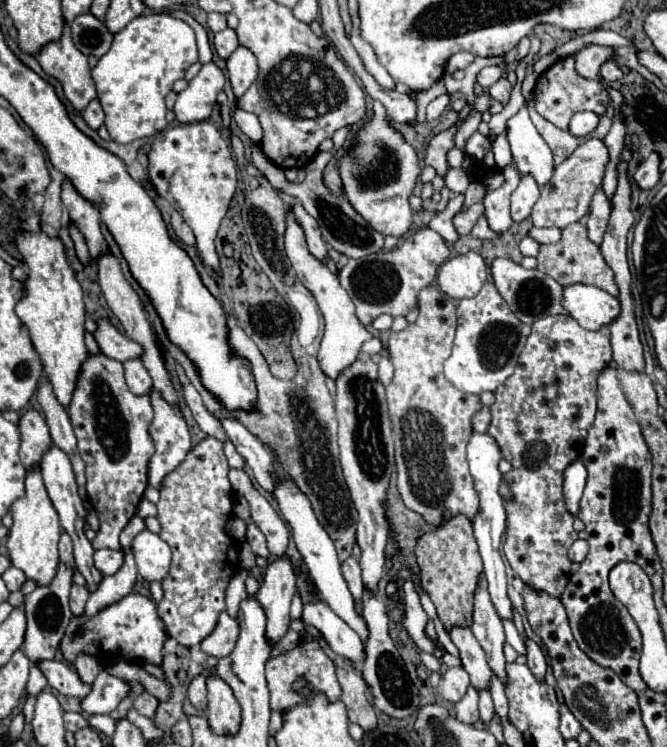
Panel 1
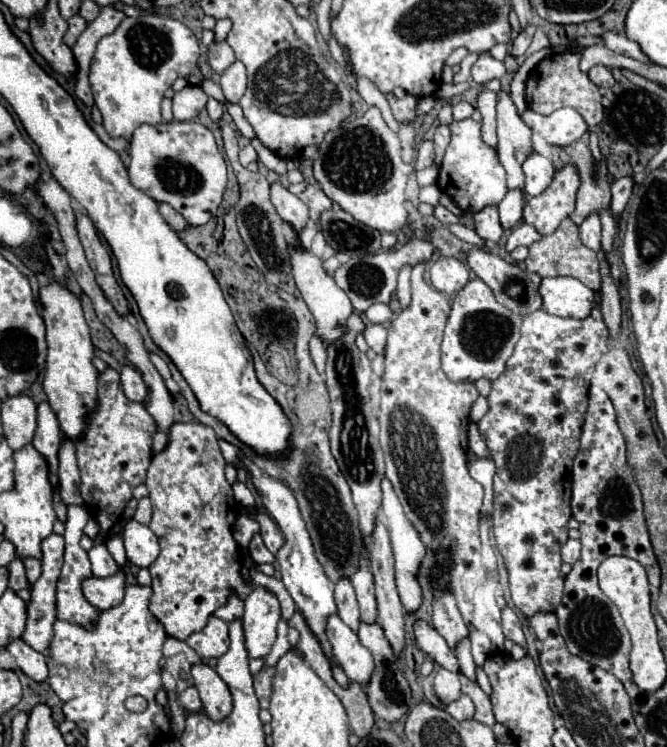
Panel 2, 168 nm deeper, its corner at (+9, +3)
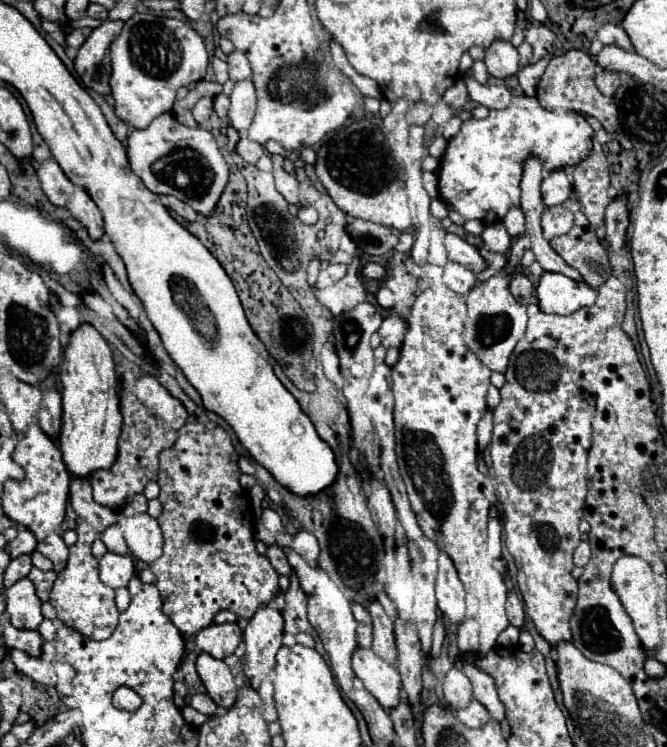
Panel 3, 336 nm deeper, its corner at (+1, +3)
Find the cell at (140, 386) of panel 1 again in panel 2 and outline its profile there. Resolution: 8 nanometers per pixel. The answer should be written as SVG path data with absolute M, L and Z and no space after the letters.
M124 366L120 378L122 378L122 388L124 388L126 398L132 402L144 402L148 390L146 390L146 384L142 380L142 374L132 366Z

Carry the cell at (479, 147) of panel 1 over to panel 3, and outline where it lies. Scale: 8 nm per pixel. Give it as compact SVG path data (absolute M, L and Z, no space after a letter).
M518 96L518 98L512 100L512 104L510 104L508 108L504 108L504 110L490 110L490 116L484 118L484 120L472 116L472 118L468 118L468 120L462 122L460 130L448 140L448 148L446 148L446 152L444 152L444 156L442 156L442 162L440 162L440 176L438 176L438 180L440 180L440 194L442 194L442 198L448 200L448 204L450 204L454 210L458 210L466 220L474 218L474 220L480 220L480 222L494 222L494 220L502 218L502 216L508 212L510 206L518 206L518 198L520 198L518 182L520 182L520 172L522 172L520 162L524 160L526 154L536 154L538 158L542 158L544 164L546 164L546 168L560 168L560 166L566 166L566 164L576 164L576 162L580 162L580 160L584 160L584 158L588 156L588 152L590 152L590 148L592 148L592 136L594 136L594 130L592 130L588 118L582 116L580 112L548 112L548 110L544 110L544 108L538 104L536 98Z

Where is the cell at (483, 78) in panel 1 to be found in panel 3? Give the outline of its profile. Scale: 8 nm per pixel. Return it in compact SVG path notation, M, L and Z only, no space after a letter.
M494 42L490 48L486 48L484 64L488 68L488 74L494 78L500 78L500 80L514 76L520 70L518 52L508 42Z

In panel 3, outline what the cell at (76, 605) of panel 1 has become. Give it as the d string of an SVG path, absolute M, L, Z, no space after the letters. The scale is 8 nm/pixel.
M82 518L76 520L74 530L78 534L78 540L76 544L70 546L68 564L54 582L54 588L50 592L50 602L56 608L56 618L62 620L66 626L76 628L80 634L88 638L104 640L110 638L110 634L114 632L120 612L114 604L114 590L98 578L98 558L90 550L92 542L98 538L98 532L88 522L82 522Z

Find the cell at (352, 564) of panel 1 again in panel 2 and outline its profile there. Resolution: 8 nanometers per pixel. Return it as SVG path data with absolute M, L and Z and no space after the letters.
M342 578L334 586L334 598L336 598L336 604L338 604L338 616L342 618L342 622L348 624L354 632L358 632L360 612L358 612L358 602L356 602L354 588L352 588L348 578Z

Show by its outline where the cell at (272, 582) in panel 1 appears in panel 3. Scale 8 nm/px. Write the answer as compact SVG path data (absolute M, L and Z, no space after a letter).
M260 606L248 620L242 642L248 652L246 662L254 684L258 684L276 666L276 654L282 648L282 634L284 616L282 610L274 606Z

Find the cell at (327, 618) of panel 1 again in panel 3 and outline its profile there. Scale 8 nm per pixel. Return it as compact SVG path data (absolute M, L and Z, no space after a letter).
M356 646L352 654L352 670L384 708L392 708L400 702L400 672L386 660L378 658L374 650Z

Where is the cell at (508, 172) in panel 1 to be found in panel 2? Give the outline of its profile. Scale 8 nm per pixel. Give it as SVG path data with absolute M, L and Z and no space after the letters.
M486 206L484 210L476 212L476 214L474 214L474 220L476 220L474 230L478 232L478 236L480 236L482 240L494 242L494 244L496 244L498 240L502 240L504 230L502 230L502 226L500 226L498 208L496 208L496 206Z

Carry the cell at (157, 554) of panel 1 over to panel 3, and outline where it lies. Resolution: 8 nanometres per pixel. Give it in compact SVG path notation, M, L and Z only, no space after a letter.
M136 514L124 520L124 538L126 544L138 560L152 564L162 556L164 536L158 528L158 522L148 514Z

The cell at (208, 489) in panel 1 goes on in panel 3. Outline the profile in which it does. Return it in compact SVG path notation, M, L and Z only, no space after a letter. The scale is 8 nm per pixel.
M186 422L178 430L176 444L160 454L158 500L162 502L162 514L158 516L158 526L164 532L164 554L152 562L150 568L156 574L162 612L182 634L194 636L198 630L210 626L218 610L232 610L238 616L250 618L254 610L268 604L278 590L278 572L270 566L268 558L260 556L254 548L250 506L238 478L238 454L228 432L220 426Z

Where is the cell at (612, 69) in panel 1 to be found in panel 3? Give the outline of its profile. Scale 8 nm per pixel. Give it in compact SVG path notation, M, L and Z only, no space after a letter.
M600 70L594 80L596 80L596 86L602 90L602 94L606 94L606 96L612 96L616 92L616 88L620 86L620 78L612 70Z

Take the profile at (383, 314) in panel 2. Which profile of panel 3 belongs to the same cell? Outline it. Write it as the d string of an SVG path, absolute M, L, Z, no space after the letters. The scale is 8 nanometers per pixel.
M380 288L378 294L376 294L376 302L382 310L392 310L396 306L396 300L394 300L394 294L388 290L388 288Z

